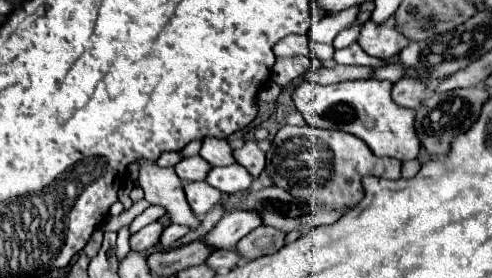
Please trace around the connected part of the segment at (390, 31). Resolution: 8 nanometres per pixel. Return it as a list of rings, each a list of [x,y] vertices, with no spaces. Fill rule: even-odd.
[[[391,16],[389,20],[377,24],[373,20],[367,20],[361,26],[361,34],[357,38],[357,44],[375,58],[393,58],[397,56],[407,44],[409,40],[397,30],[395,24],[395,16]]]

